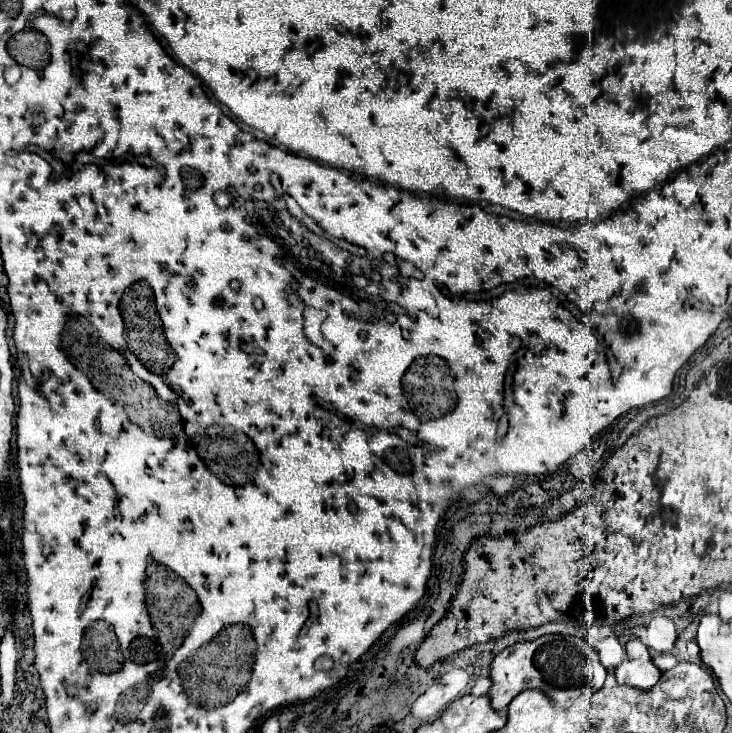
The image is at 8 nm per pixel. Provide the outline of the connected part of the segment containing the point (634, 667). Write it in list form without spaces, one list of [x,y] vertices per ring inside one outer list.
[[[630,640],[626,644],[626,658],[622,664],[616,666],[614,674],[618,684],[626,684],[640,690],[652,688],[662,676],[662,672],[654,666],[648,648],[640,640]]]

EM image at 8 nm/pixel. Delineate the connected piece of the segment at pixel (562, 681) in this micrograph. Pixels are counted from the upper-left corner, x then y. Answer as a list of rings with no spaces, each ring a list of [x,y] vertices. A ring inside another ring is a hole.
[[[548,634],[532,642],[508,646],[492,660],[492,688],[488,692],[494,710],[506,710],[508,704],[524,690],[538,688],[550,696],[556,706],[570,706],[584,692],[598,692],[606,680],[606,668],[598,660],[598,652],[578,636]]]

